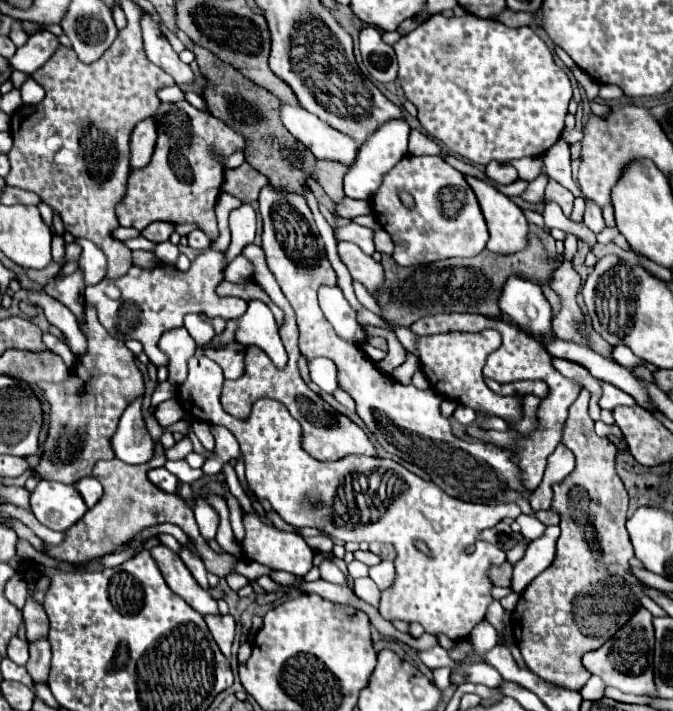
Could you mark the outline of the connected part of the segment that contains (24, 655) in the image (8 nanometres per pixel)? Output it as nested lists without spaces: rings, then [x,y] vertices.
[[[14,636],[8,644],[8,658],[18,664],[18,666],[26,666],[28,660],[28,652],[26,652],[26,640],[20,640],[18,636]]]

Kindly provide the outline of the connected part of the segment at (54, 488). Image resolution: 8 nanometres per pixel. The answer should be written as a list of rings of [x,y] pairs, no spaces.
[[[44,480],[30,492],[30,510],[40,524],[56,532],[66,532],[88,508],[72,484]]]

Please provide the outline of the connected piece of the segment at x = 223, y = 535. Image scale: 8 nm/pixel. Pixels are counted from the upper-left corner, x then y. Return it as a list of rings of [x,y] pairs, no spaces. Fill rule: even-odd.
[[[212,496],[212,498],[206,498],[220,514],[220,526],[218,526],[218,534],[216,534],[216,542],[232,556],[236,558],[242,558],[242,552],[238,550],[238,540],[234,538],[232,534],[232,526],[230,526],[230,510],[226,506],[226,502],[222,502],[220,498]]]

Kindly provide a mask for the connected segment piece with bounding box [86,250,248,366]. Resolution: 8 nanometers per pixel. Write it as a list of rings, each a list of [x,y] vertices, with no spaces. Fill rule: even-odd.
[[[206,250],[198,258],[192,260],[192,266],[188,272],[178,272],[174,266],[166,268],[152,268],[144,270],[138,266],[132,266],[128,274],[116,278],[116,280],[102,280],[96,286],[88,286],[86,294],[92,292],[92,304],[98,310],[100,324],[110,332],[110,336],[118,340],[138,340],[144,346],[144,352],[148,354],[150,362],[156,366],[168,366],[168,356],[158,348],[158,340],[164,332],[182,328],[182,320],[188,312],[204,314],[208,318],[222,318],[222,320],[234,320],[242,316],[248,308],[248,302],[242,298],[230,298],[230,296],[218,296],[216,288],[224,280],[224,268],[228,262],[220,252]],[[106,288],[118,288],[120,300],[112,300],[106,294]]]

